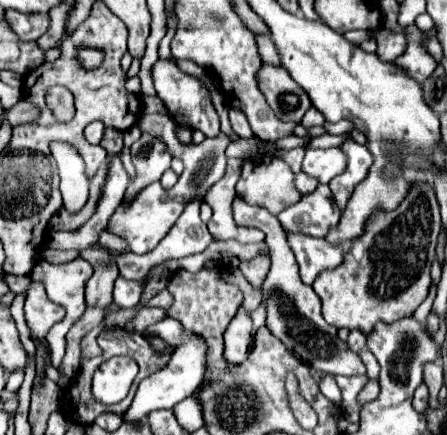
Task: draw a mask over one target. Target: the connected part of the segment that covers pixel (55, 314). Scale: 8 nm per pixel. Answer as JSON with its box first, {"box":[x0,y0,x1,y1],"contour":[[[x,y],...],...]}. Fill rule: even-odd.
{"box":[26,282,64,366],"contour":[[[32,282],[30,290],[28,290],[28,298],[26,298],[26,322],[28,328],[32,332],[32,340],[40,342],[46,348],[46,366],[50,364],[50,352],[48,352],[48,342],[46,342],[46,334],[48,330],[60,322],[64,318],[64,308],[54,304],[48,296],[46,296],[46,288],[40,282]]]}

